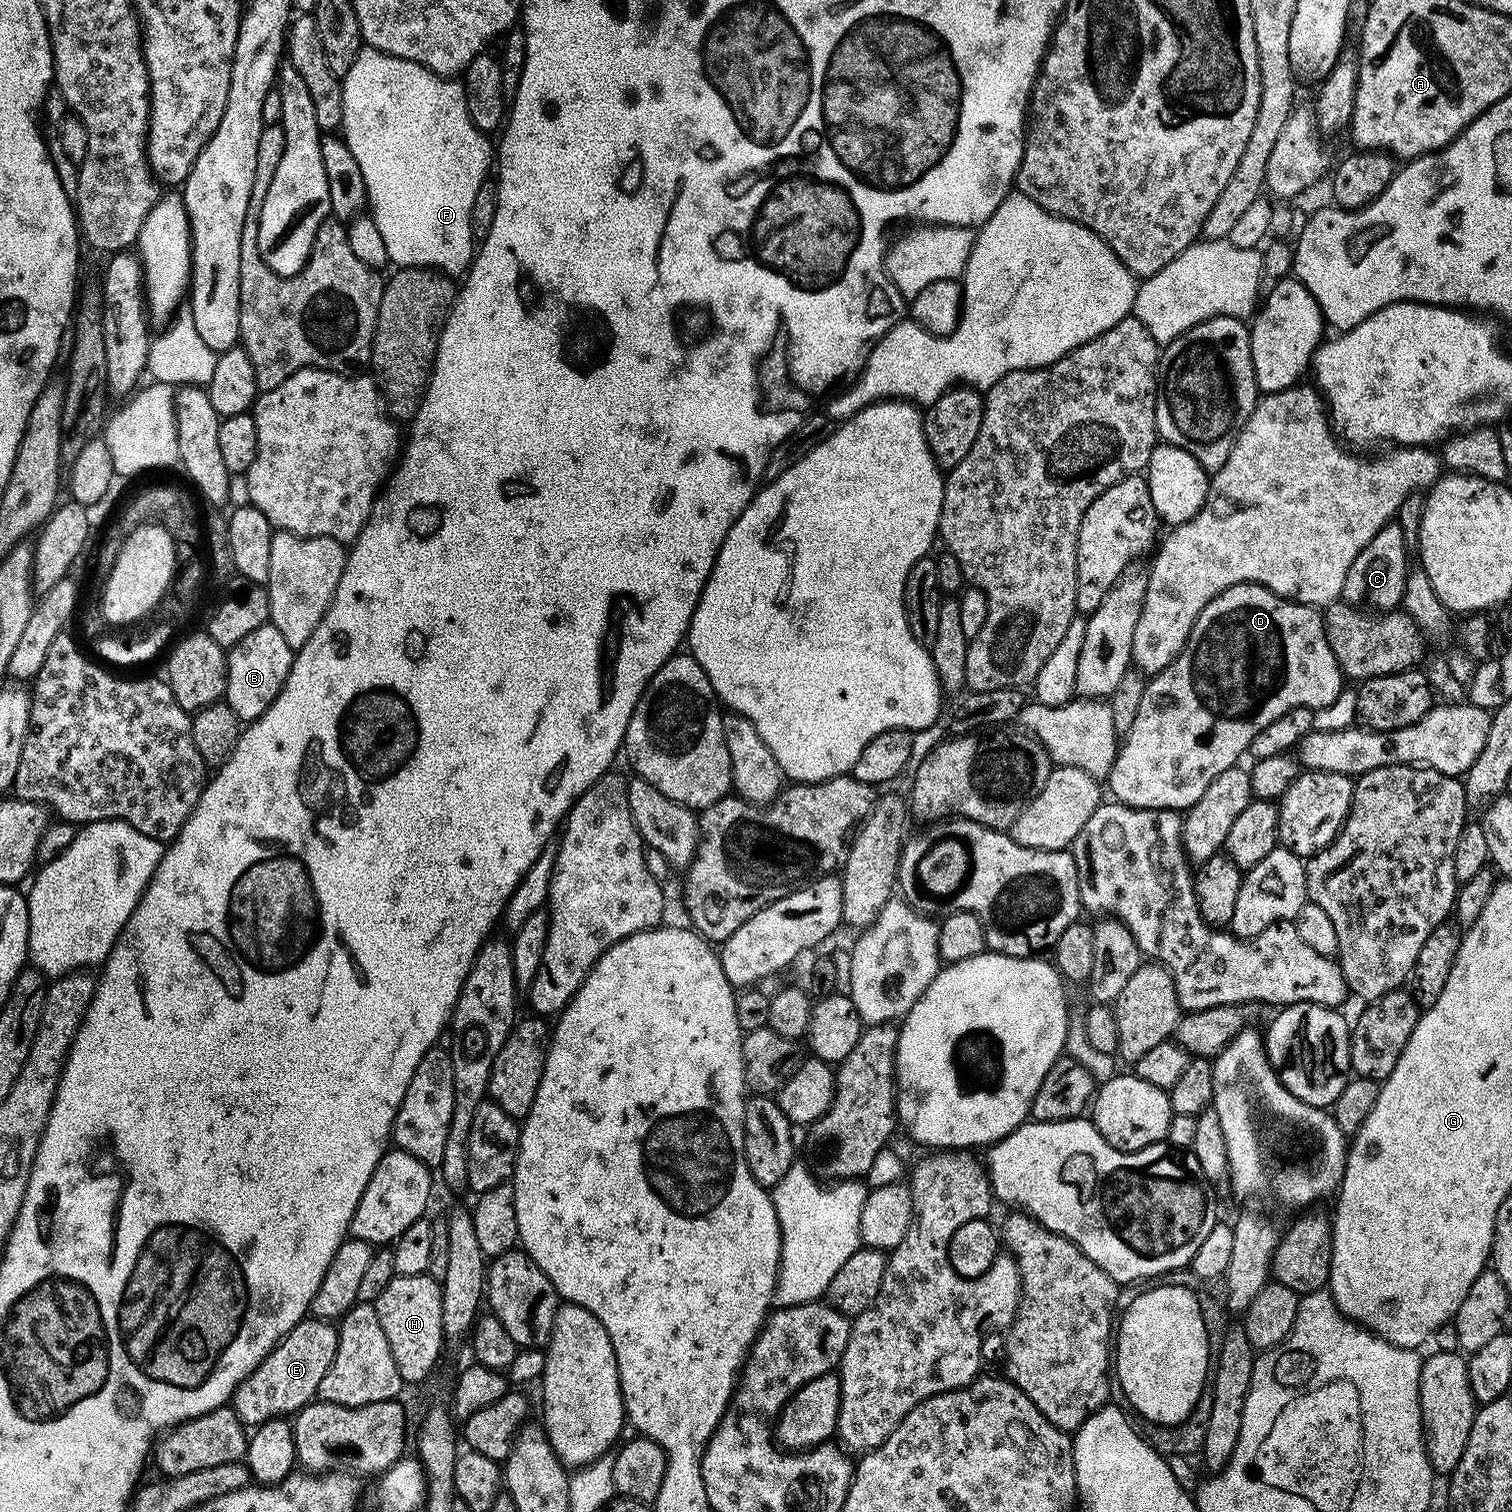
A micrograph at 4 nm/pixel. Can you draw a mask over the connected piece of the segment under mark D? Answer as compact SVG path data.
M1235 584L1222 594L1218 594L1208 603L1198 614L1194 626L1188 635L1188 643L1183 650L1176 655L1174 662L1166 666L1163 670L1155 673L1147 681L1145 692L1142 694L1142 702L1138 705L1138 714L1134 722L1130 725L1129 732L1119 741L1116 749L1114 764L1108 774L1106 788L1113 792L1115 799L1121 804L1131 808L1163 808L1165 810L1187 810L1202 798L1206 786L1222 774L1222 770L1230 770L1237 767L1239 758L1243 752L1247 753L1252 746L1254 734L1266 730L1270 722L1282 718L1295 708L1325 708L1338 698L1338 694L1345 691L1346 677L1342 669L1338 666L1338 658L1334 658L1334 650L1330 648L1330 642L1326 638L1324 629L1324 614L1319 607L1310 604L1298 604L1295 600L1286 600L1279 596L1277 592L1272 592L1269 588L1263 588L1261 584Z

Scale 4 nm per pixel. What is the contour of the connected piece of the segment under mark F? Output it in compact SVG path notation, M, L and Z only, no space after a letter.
M361 47L358 58L354 58L354 66L342 77L342 106L344 107L344 123L342 125L342 139L350 146L350 154L358 162L362 169L362 178L366 178L366 190L370 215L386 242L386 254L393 265L400 268L435 268L448 273L456 278L467 273L474 259L474 237L470 226L470 206L474 206L474 194L478 194L478 186L489 175L488 163L493 163L494 148L488 145L489 137L480 132L474 126L474 122L468 113L468 94L464 91L463 83L452 78L445 78L434 74L428 68L423 68L418 62L403 60L397 56L391 56L385 52L379 52L377 48Z

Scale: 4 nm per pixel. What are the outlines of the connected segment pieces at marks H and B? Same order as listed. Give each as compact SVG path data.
M427 1274L423 1276L398 1276L382 1290L375 1303L382 1328L386 1330L386 1340L390 1342L390 1350L394 1354L394 1362L398 1366L398 1374L405 1385L420 1384L436 1368L440 1360L440 1351L446 1348L444 1327L442 1326L442 1290L440 1281Z
M266 623L258 626L258 630L250 630L242 642L238 642L233 648L227 649L228 677L226 678L226 690L224 700L234 710L234 714L242 722L257 720L278 698L282 686L292 669L292 657L294 650L282 633L272 625Z

